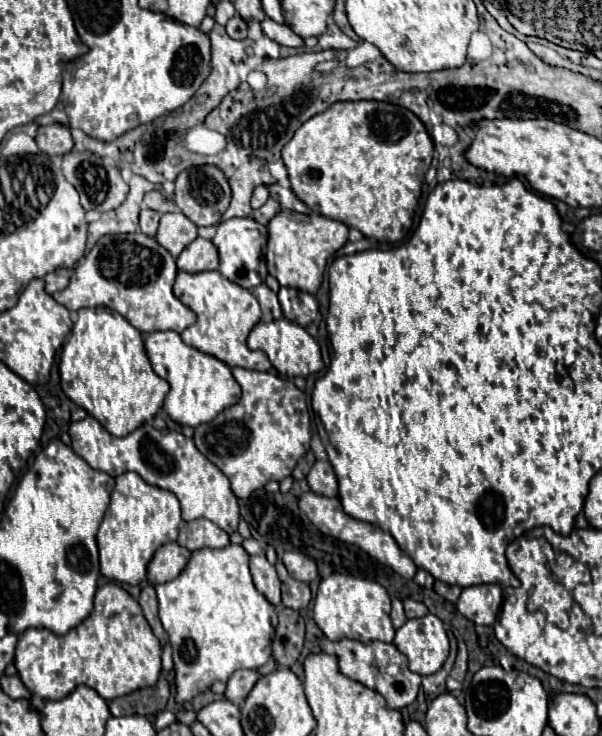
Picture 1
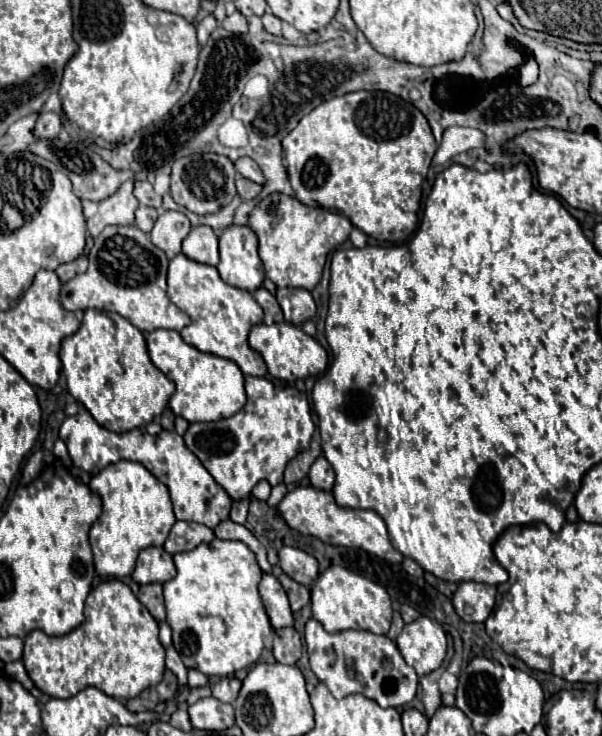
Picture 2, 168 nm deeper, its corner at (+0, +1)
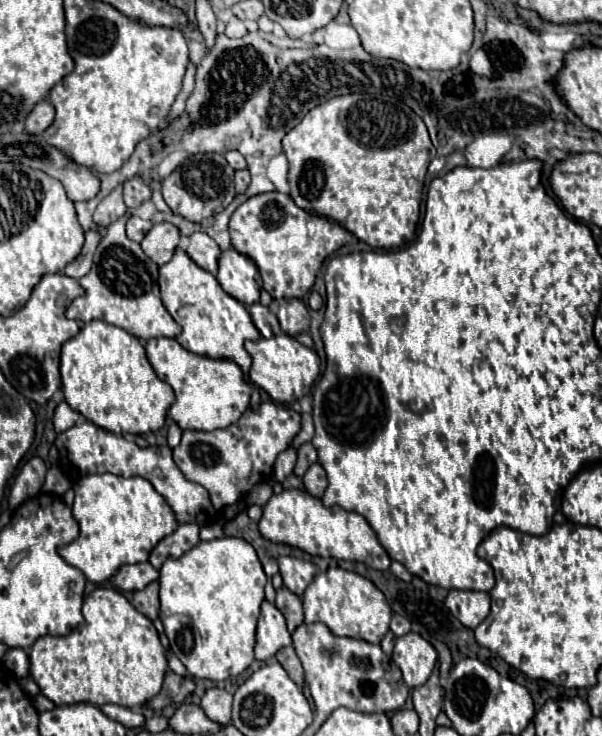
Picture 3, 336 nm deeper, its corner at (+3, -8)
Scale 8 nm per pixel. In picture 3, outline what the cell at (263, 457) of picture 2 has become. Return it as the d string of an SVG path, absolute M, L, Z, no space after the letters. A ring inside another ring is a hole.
M261 402L257 408L247 408L243 416L229 428L213 432L185 430L181 444L173 450L173 460L191 482L207 488L213 506L219 510L241 502L255 484L269 480L275 458L293 446L293 440L299 432L299 412L285 404Z

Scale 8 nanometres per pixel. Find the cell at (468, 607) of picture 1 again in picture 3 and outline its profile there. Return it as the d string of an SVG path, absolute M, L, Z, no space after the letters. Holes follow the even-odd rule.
M451 590L445 598L449 612L467 628L477 628L489 614L491 598L487 592L473 590Z

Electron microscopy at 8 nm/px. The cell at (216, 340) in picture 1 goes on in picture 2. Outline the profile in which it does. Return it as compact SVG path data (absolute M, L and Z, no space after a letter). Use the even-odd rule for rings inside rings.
M178 253L168 265L168 297L190 317L190 325L180 331L188 345L204 353L232 359L244 375L266 377L262 355L248 345L248 333L256 323L262 323L264 313L248 291L224 283L216 267L198 263L188 259L184 253Z

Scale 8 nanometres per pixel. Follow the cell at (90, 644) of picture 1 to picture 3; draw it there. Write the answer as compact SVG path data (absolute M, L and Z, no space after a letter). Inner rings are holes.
M97 588L83 602L83 622L67 636L43 636L39 638L29 652L31 668L29 674L51 702L77 704L91 702L95 706L119 704L123 708L143 706L149 698L159 694L165 672L167 658L165 650L157 638L157 630L149 618L137 612L131 602L119 594L115 588Z

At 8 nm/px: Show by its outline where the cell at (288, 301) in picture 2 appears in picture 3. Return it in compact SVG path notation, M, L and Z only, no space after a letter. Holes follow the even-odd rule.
M283 298L283 300L273 300L269 310L279 318L281 328L289 336L297 336L301 332L309 330L309 312L307 306L299 298Z

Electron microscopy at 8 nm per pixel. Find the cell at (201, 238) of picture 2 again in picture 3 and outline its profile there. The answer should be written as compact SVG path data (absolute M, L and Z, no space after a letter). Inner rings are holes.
M195 232L189 236L189 246L185 250L189 254L189 258L201 266L203 270L215 274L217 272L217 260L219 260L219 246L213 242L213 238L209 238L209 234L205 232Z

